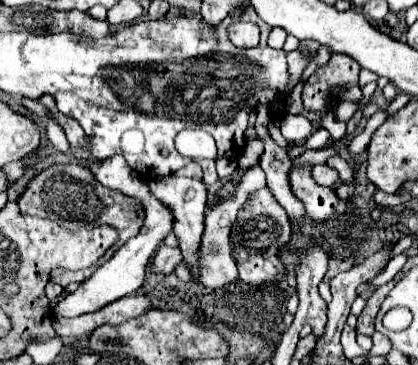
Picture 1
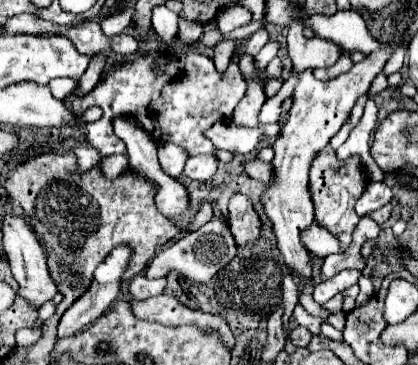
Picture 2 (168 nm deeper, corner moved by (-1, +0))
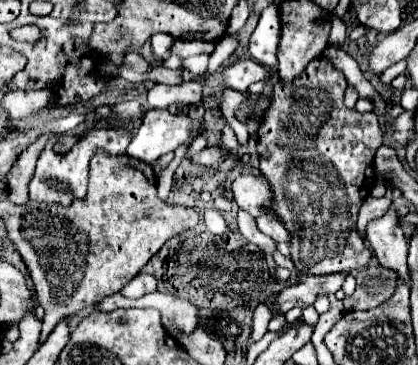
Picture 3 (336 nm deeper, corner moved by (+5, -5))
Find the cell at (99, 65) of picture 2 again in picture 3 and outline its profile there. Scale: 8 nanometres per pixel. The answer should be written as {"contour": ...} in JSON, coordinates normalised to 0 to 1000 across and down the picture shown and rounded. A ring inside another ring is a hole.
{"contour":[[[110,364],[93,375],[48,425],[17,477],[24,515],[24,548],[43,562],[67,551],[67,504],[74,496],[96,416],[132,364]]]}

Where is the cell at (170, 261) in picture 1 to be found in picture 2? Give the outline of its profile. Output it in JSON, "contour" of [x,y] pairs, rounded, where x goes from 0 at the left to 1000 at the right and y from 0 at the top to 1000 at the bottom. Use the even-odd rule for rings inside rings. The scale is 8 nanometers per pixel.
{"contour":[[[344,751],[316,762],[311,773],[311,811],[321,822],[349,822],[359,811],[373,811],[373,805],[388,805],[397,789],[397,762],[378,762],[378,767],[354,767]]]}

